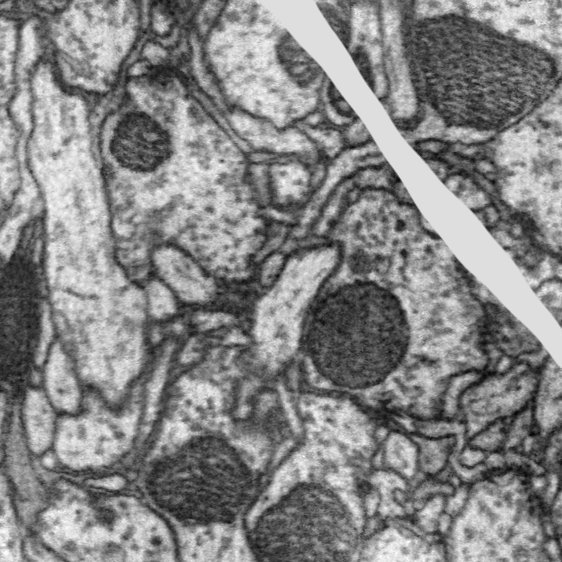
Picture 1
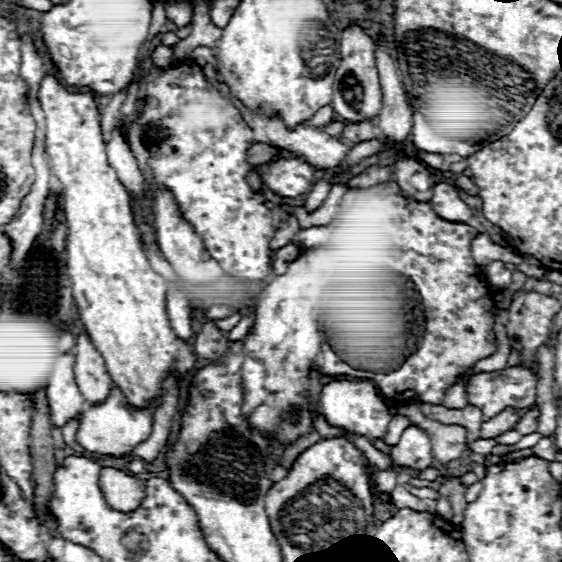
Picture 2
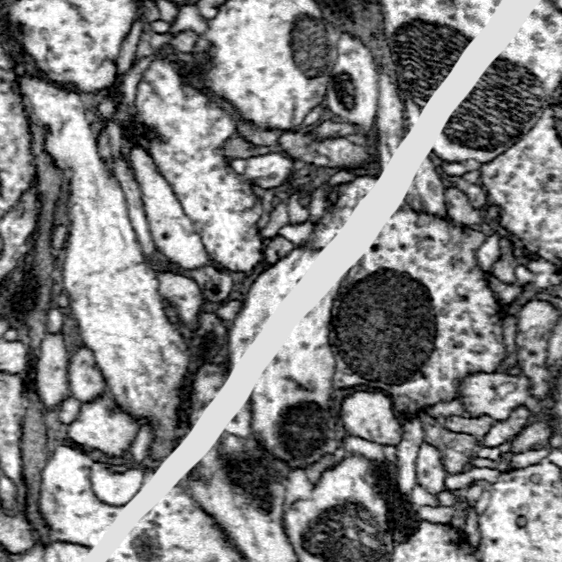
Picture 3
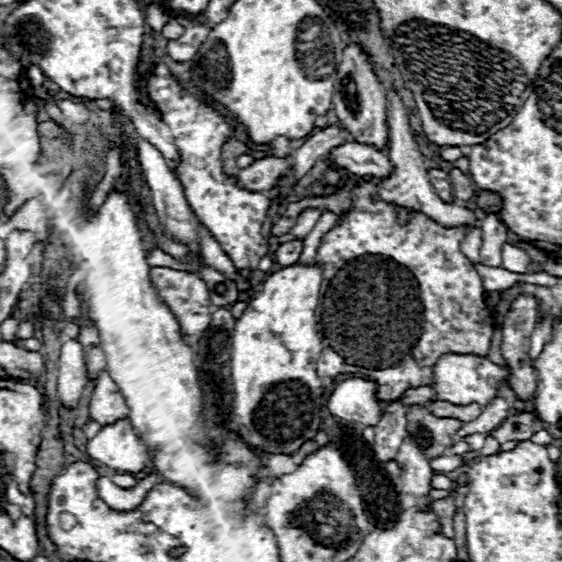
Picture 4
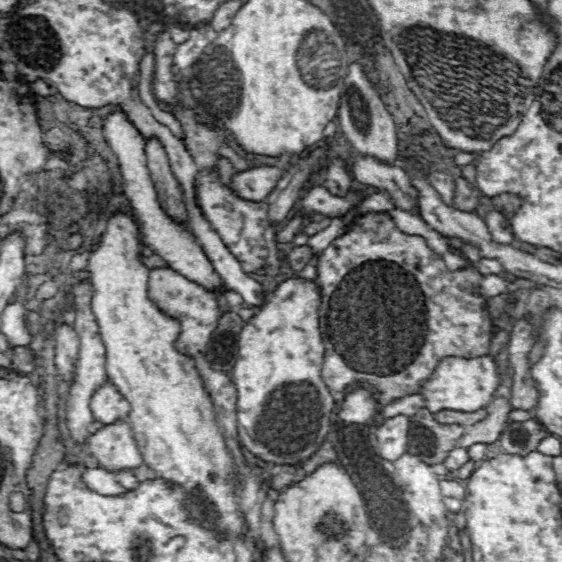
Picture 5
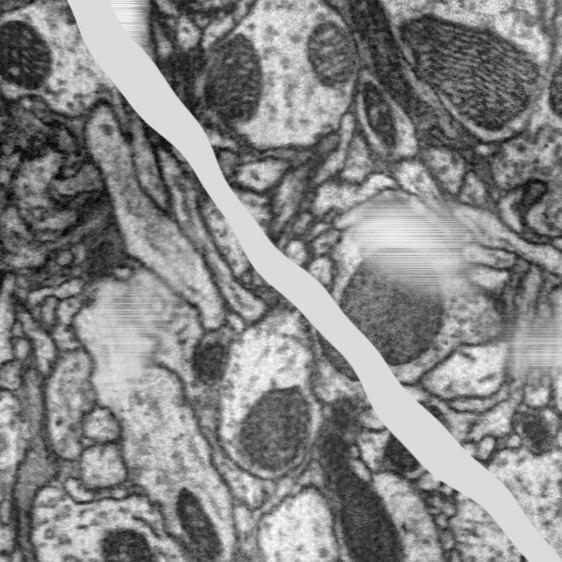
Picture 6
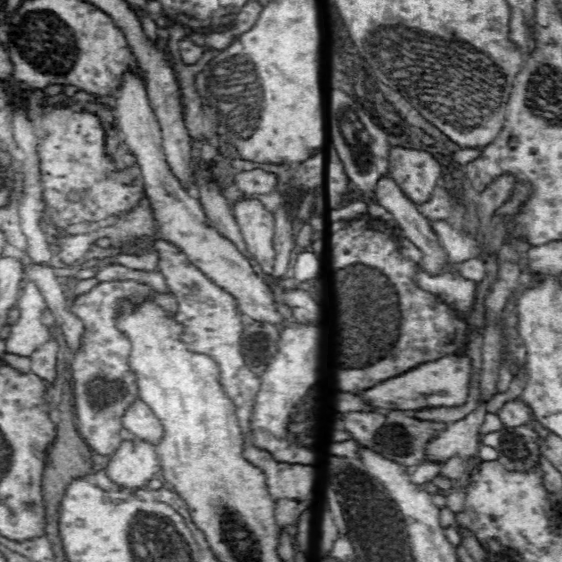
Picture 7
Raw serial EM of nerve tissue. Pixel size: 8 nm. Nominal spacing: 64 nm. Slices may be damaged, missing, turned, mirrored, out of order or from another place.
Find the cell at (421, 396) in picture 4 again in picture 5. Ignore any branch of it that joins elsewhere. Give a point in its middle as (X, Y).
(408, 406)

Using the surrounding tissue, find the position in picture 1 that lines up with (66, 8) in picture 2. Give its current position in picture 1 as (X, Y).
(63, 11)

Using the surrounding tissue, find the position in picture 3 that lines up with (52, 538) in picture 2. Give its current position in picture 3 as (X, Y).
(46, 534)

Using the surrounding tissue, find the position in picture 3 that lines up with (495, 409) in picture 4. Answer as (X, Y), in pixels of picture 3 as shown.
(507, 422)

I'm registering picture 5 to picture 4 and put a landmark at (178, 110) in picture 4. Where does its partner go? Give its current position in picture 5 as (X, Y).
(182, 117)

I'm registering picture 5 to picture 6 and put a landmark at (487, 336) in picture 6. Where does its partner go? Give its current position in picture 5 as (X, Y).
(470, 349)

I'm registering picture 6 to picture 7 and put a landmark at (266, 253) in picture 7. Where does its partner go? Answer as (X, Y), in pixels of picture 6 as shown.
(237, 260)

